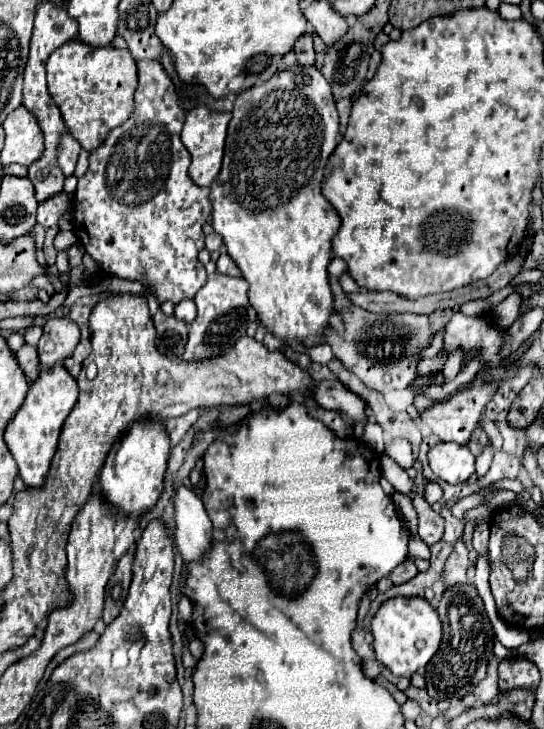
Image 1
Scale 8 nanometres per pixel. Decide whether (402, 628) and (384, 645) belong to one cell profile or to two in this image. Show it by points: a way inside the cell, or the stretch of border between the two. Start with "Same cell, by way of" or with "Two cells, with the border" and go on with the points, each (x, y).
Same cell, by way of (408, 639)

